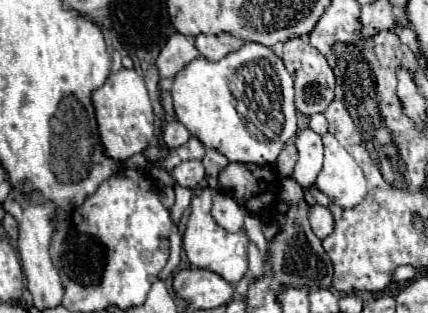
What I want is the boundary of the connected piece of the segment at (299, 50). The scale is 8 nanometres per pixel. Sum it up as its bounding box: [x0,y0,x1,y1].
[282,37,334,115]

